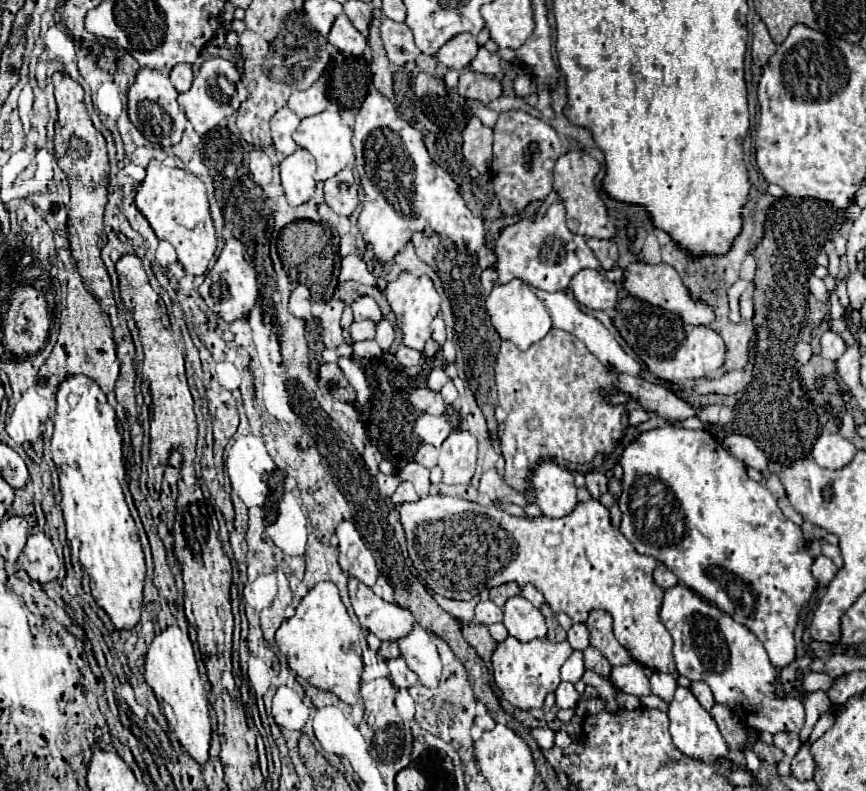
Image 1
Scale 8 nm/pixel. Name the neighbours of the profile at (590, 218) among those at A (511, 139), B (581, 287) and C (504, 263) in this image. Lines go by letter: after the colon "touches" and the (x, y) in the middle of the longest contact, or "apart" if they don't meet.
A: touches (553, 169)
B: apart
C: touches (565, 217)

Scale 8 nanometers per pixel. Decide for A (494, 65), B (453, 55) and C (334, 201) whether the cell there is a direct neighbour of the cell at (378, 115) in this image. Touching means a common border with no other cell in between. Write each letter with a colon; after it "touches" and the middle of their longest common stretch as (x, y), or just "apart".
A: apart
B: apart
C: touches (357, 179)

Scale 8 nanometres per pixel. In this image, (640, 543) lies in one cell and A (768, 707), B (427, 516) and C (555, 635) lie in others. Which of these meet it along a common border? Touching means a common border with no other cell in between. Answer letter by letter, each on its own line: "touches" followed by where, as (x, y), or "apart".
A: touches (734, 620)
B: touches (635, 548)
C: apart

